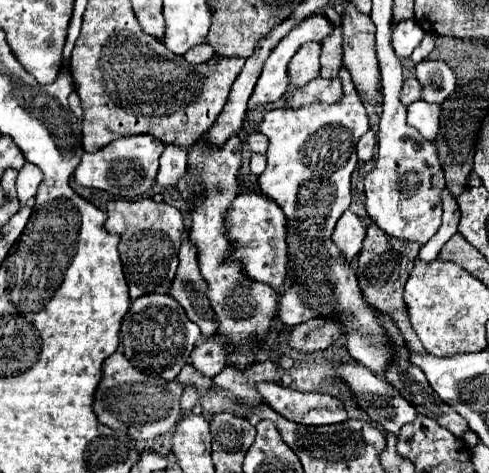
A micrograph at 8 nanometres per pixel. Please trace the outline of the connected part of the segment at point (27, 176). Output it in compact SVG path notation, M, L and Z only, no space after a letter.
M25 162L25 166L19 170L19 176L17 176L17 196L19 196L19 202L21 204L29 204L35 198L37 186L42 181L43 174L41 170L35 164Z

